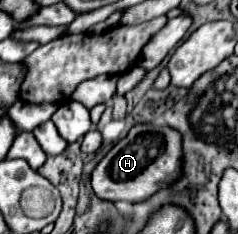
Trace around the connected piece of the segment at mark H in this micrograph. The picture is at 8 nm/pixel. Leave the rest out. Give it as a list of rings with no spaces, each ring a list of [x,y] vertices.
[[[139,124],[119,140],[91,174],[93,192],[109,202],[143,202],[181,176],[181,134],[169,126]]]

